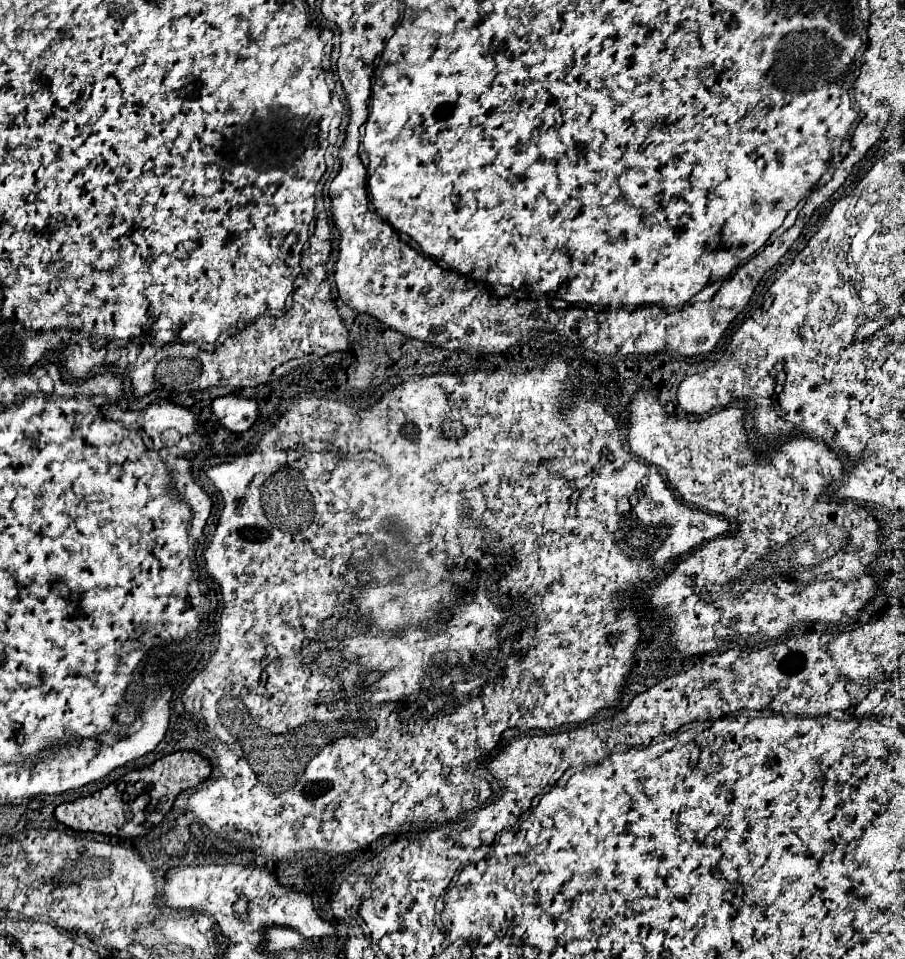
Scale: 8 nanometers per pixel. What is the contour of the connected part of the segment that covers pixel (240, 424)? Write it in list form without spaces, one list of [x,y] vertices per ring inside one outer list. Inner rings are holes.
[[[227,395],[213,401],[213,413],[229,431],[241,433],[257,421],[259,407],[255,399]]]

